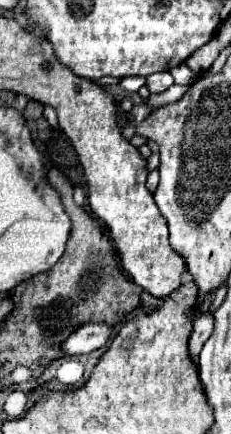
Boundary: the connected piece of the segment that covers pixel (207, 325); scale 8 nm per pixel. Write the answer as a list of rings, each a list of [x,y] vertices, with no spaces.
[[[198,313],[196,321],[194,321],[194,329],[190,335],[190,355],[196,359],[202,345],[208,341],[208,337],[212,335],[214,329],[214,315],[212,313]]]

